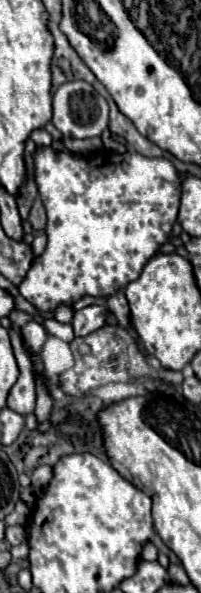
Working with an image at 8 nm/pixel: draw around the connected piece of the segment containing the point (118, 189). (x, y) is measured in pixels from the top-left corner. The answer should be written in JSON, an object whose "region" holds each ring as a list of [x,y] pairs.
{"region":[[[42,147],[34,155],[34,161],[38,191],[48,213],[48,245],[30,267],[24,283],[20,283],[18,289],[22,297],[40,311],[52,311],[54,307],[74,303],[80,297],[106,299],[138,279],[146,261],[170,239],[172,225],[178,217],[180,177],[172,161],[150,159],[134,151],[114,155],[112,151],[98,151],[96,155],[78,159],[68,153],[54,153],[50,147]]]}

